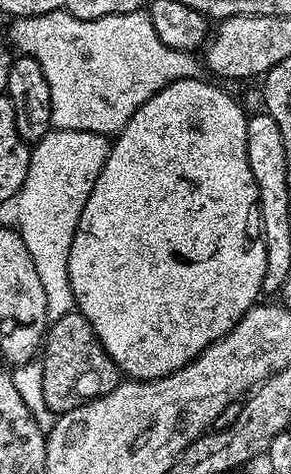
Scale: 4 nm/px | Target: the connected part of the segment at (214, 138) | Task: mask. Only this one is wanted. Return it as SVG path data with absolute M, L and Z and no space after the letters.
M198 77L183 78L179 82L169 84L165 88L161 88L161 92L157 92L145 104L141 104L141 108L137 108L137 112L128 120L127 125L119 131L117 137L111 142L111 155L105 160L105 164L101 168L101 176L97 176L97 184L93 184L93 192L89 192L89 200L85 200L85 208L81 212L81 220L77 224L77 233L73 236L73 244L69 248L69 284L73 288L73 296L78 313L83 314L89 320L89 324L93 328L93 332L99 337L99 342L103 346L103 351L111 357L112 362L119 367L120 371L128 379L131 380L150 380L152 378L164 378L173 372L188 366L207 346L212 346L219 338L224 338L236 324L245 316L247 310L256 305L260 301L263 294L263 281L265 280L265 256L267 255L266 245L258 244L254 246L251 243L251 218L253 222L253 211L257 206L257 187L255 177L249 168L249 156L247 155L247 119L244 107L239 106L226 94L223 90L218 90L215 86L210 86L207 82L199 82Z

